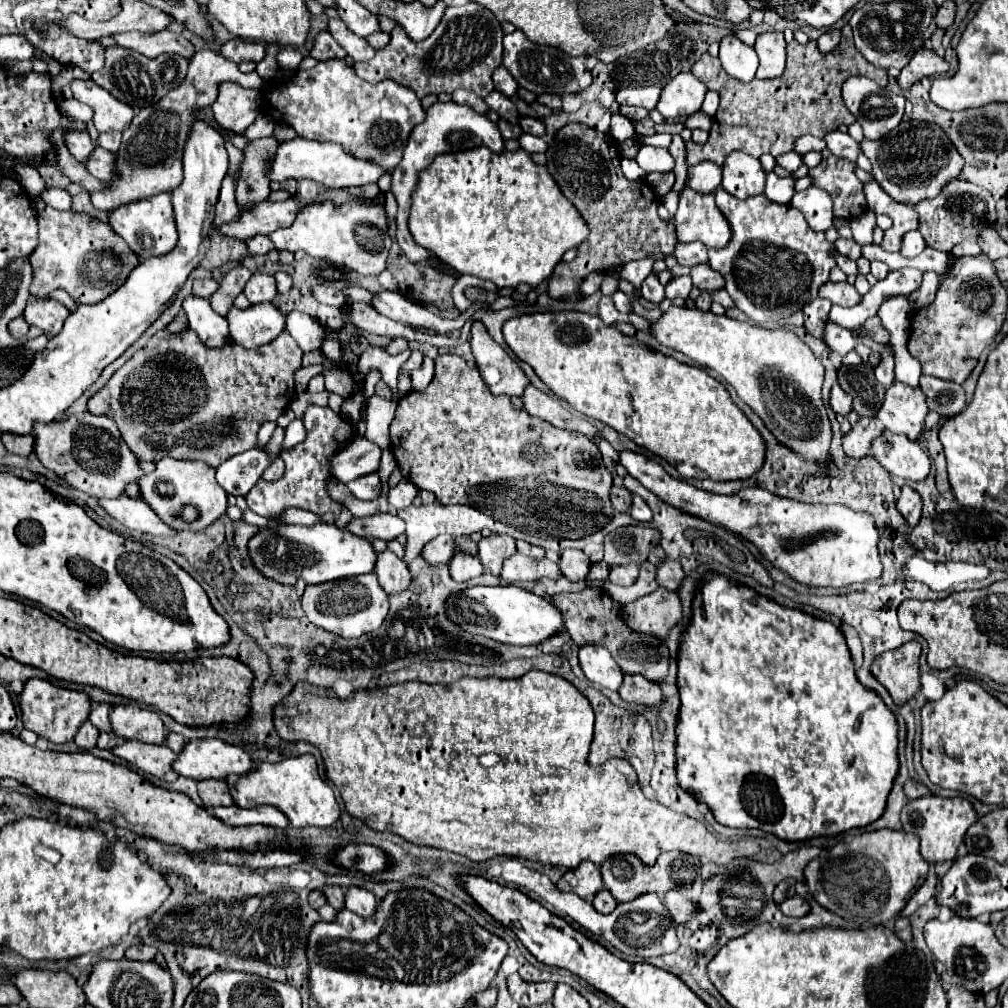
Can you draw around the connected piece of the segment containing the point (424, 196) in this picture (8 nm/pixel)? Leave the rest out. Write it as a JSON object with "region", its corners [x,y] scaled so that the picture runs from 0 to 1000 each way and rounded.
{"region":[[[482,145],[438,153],[427,167],[419,169],[415,187],[409,192],[405,226],[417,244],[425,246],[454,272],[474,274],[496,286],[512,286],[516,280],[526,284],[538,282],[548,274],[560,250],[577,242],[585,232],[581,218],[575,216],[571,204],[556,190],[542,165],[532,163],[518,147],[512,151],[488,151]]]}

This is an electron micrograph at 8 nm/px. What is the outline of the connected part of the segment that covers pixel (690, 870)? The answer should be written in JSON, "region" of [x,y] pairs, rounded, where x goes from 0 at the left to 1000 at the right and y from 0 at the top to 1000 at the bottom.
{"region":[[[659,845],[653,849],[649,859],[641,859],[633,849],[629,847],[611,847],[605,849],[597,859],[597,871],[599,871],[599,879],[607,885],[607,889],[613,895],[623,895],[625,891],[631,891],[633,887],[641,887],[641,885],[653,885],[659,887],[671,879],[679,879],[679,877],[687,877],[694,865],[694,853],[690,849],[679,847],[679,845]]]}

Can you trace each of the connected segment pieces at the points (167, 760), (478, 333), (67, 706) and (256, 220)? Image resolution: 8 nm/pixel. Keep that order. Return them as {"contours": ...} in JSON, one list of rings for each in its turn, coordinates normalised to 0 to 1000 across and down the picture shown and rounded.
{"contours":[[[[125,734],[121,740],[111,742],[111,748],[135,760],[137,764],[155,770],[157,774],[173,776],[177,768],[171,764],[175,748],[163,738],[145,738],[137,734]]],[[[478,319],[468,321],[468,349],[472,355],[472,363],[484,381],[484,385],[494,391],[518,393],[520,385],[526,381],[520,373],[518,365],[506,355],[506,351],[490,339]]],[[[30,673],[24,679],[24,685],[20,688],[20,704],[22,704],[24,722],[36,726],[38,730],[46,732],[48,736],[62,738],[62,736],[69,736],[73,728],[77,726],[77,720],[87,712],[89,692],[85,687],[67,685],[48,675],[42,675],[42,673]]],[[[294,196],[284,200],[258,200],[250,208],[238,210],[236,218],[214,226],[216,232],[236,238],[246,238],[254,232],[270,232],[276,226],[284,226],[292,220],[298,202]]]]}

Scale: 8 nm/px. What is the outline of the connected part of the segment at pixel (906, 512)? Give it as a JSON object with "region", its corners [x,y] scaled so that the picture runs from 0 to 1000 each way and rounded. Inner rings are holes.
{"region":[[[895,482],[895,490],[891,494],[889,504],[895,508],[895,512],[901,516],[901,522],[907,524],[913,518],[913,508],[915,508],[915,494],[913,490],[903,484],[903,482]]]}

